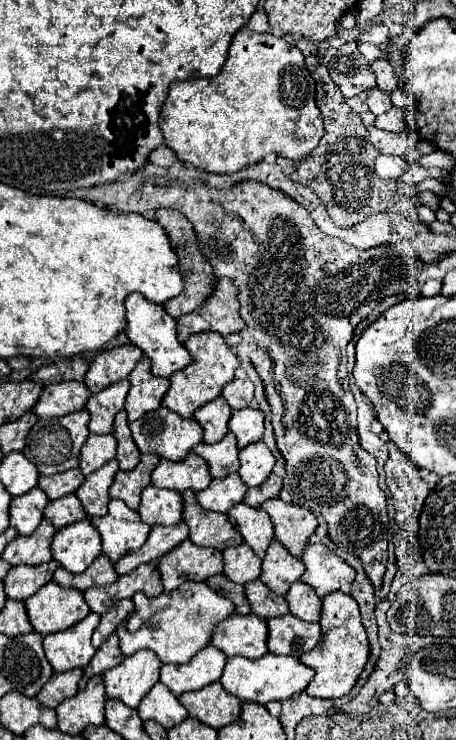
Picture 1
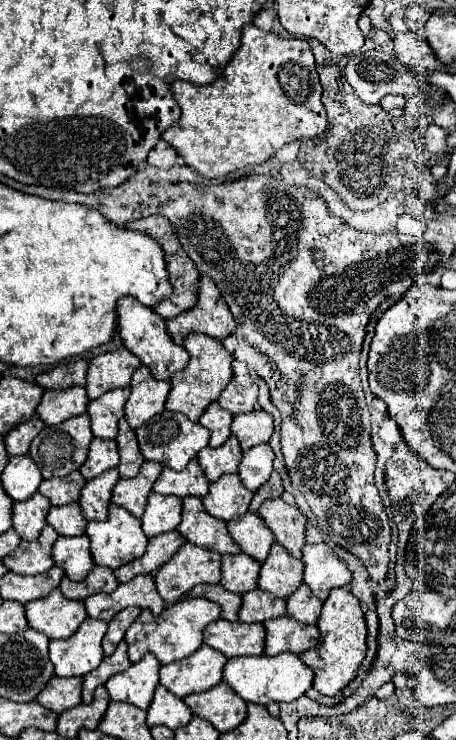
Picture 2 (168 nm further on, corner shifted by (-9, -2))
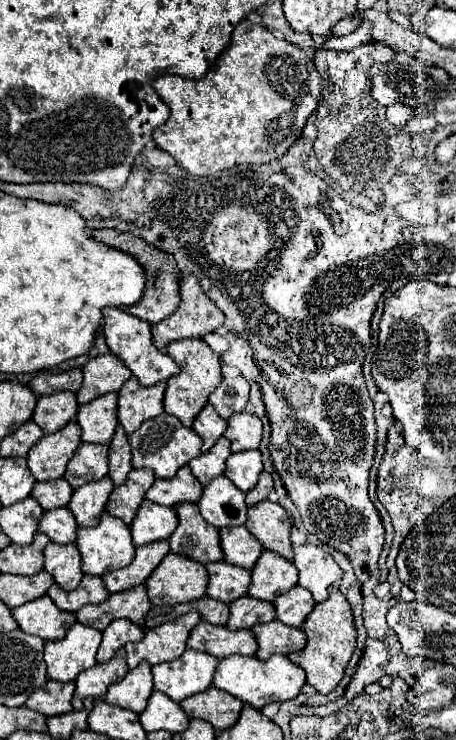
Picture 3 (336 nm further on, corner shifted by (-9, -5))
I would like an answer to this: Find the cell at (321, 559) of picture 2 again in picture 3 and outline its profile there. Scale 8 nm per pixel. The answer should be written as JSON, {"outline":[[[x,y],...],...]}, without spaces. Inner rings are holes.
{"outline":[[[314,544],[294,546],[294,566],[298,568],[298,586],[310,590],[316,602],[324,602],[328,588],[342,578],[336,560]]]}

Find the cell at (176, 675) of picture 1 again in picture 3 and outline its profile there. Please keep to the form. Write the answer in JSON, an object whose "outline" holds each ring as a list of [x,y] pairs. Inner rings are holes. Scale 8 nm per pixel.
{"outline":[[[186,650],[180,658],[152,666],[154,690],[170,696],[176,702],[204,692],[212,686],[218,658],[198,650]]]}

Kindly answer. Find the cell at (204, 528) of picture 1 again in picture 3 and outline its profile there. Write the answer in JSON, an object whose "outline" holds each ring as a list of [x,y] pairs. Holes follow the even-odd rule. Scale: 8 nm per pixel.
{"outline":[[[184,502],[178,504],[174,510],[178,514],[178,528],[168,538],[170,550],[202,564],[222,560],[224,554],[220,548],[218,528],[202,518],[198,506]]]}

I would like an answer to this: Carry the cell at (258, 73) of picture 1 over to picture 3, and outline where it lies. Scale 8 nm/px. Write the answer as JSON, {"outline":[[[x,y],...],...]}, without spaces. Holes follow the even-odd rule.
{"outline":[[[242,20],[232,32],[230,46],[220,52],[210,70],[200,78],[182,78],[162,74],[154,80],[154,90],[170,108],[170,118],[152,132],[158,148],[174,156],[192,176],[212,176],[238,164],[264,164],[280,158],[302,134],[310,114],[322,98],[322,78],[314,68],[314,50],[302,50],[282,38],[276,38],[262,24]]]}

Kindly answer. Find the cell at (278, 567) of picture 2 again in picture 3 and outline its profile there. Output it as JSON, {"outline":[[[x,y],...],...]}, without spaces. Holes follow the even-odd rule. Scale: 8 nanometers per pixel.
{"outline":[[[262,550],[258,562],[252,568],[252,580],[248,586],[248,596],[258,600],[274,602],[276,596],[288,592],[298,582],[296,566],[278,556],[276,552]]]}

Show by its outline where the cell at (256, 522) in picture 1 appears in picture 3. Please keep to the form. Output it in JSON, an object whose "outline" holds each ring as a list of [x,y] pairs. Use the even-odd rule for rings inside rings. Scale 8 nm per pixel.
{"outline":[[[246,526],[222,528],[220,530],[220,546],[224,552],[224,562],[246,568],[246,570],[250,570],[256,564],[258,556],[262,554],[260,542],[250,536]]]}

